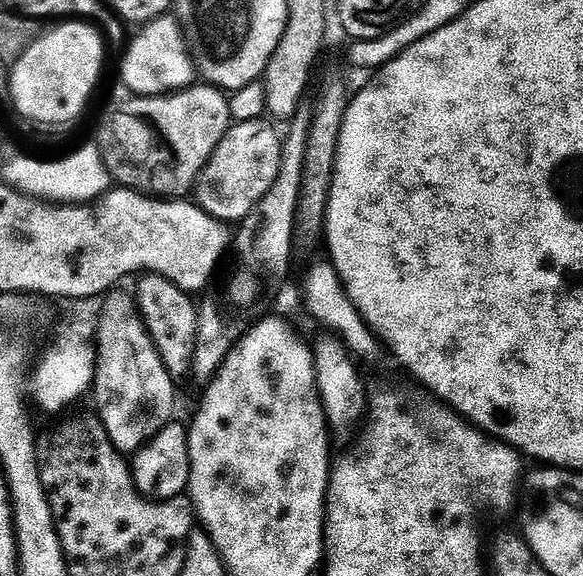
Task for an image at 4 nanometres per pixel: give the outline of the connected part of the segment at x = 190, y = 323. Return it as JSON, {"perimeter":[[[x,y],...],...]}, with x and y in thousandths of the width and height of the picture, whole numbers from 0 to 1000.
{"perimeter":[[[250,477],[242,484],[237,542],[247,554],[249,569],[261,583],[268,608],[274,611],[285,644],[298,658],[310,658],[333,641],[336,623],[336,583],[341,578],[343,540],[338,524],[312,507],[295,488],[273,477]]]}

